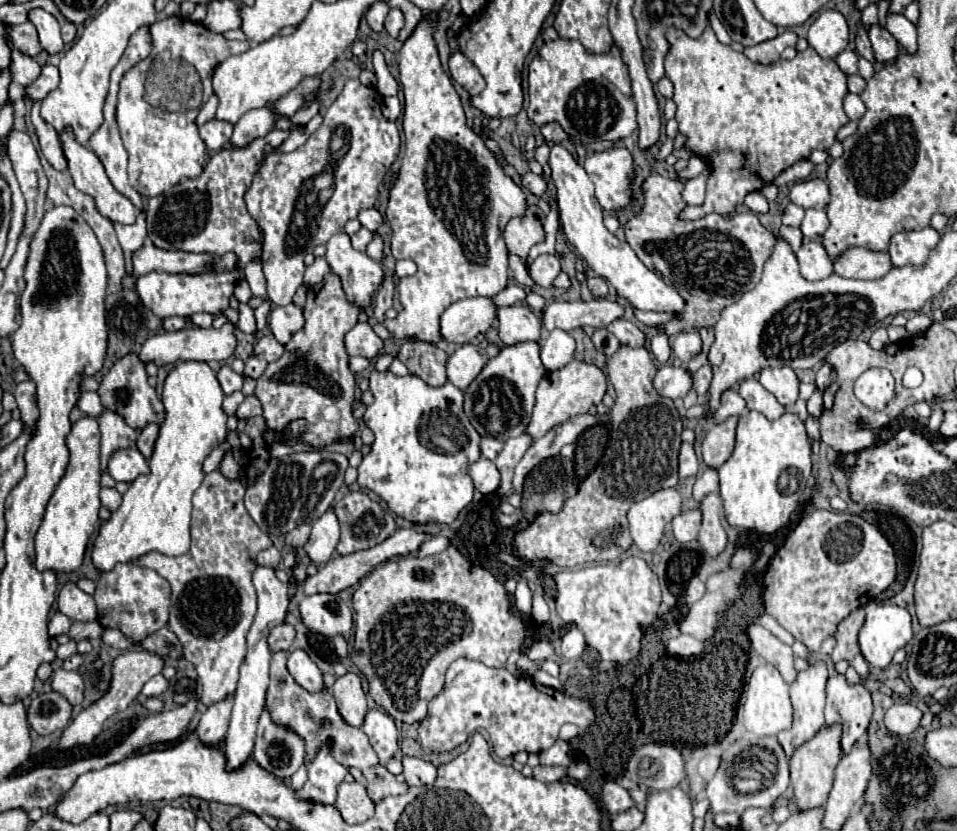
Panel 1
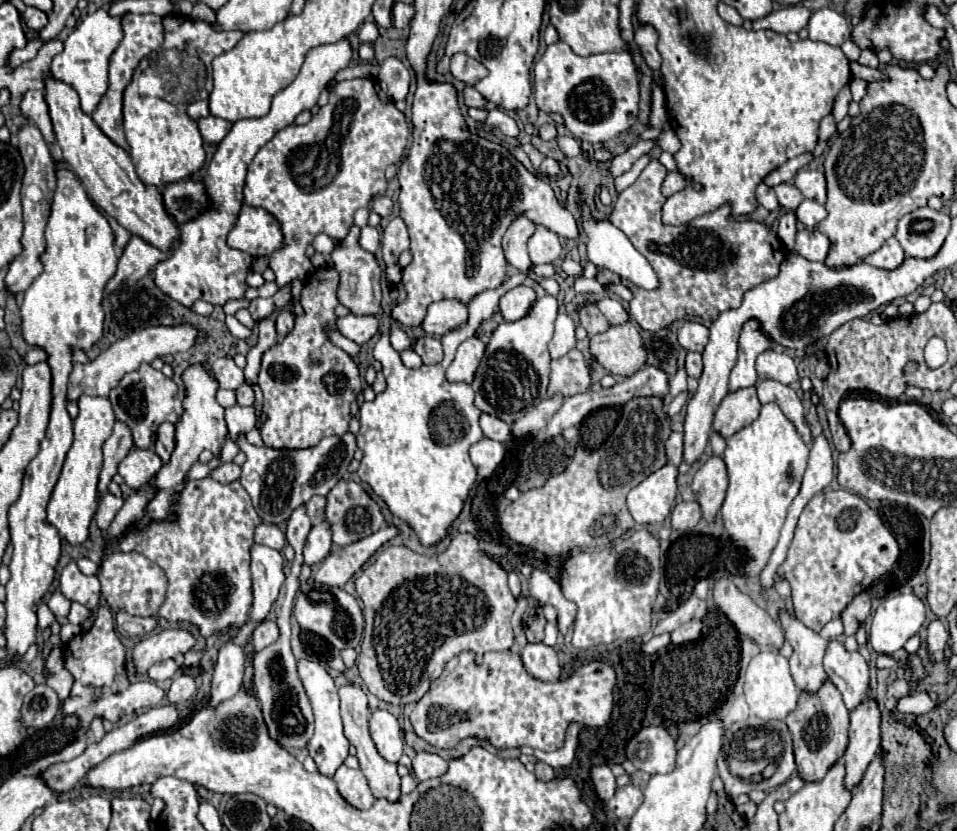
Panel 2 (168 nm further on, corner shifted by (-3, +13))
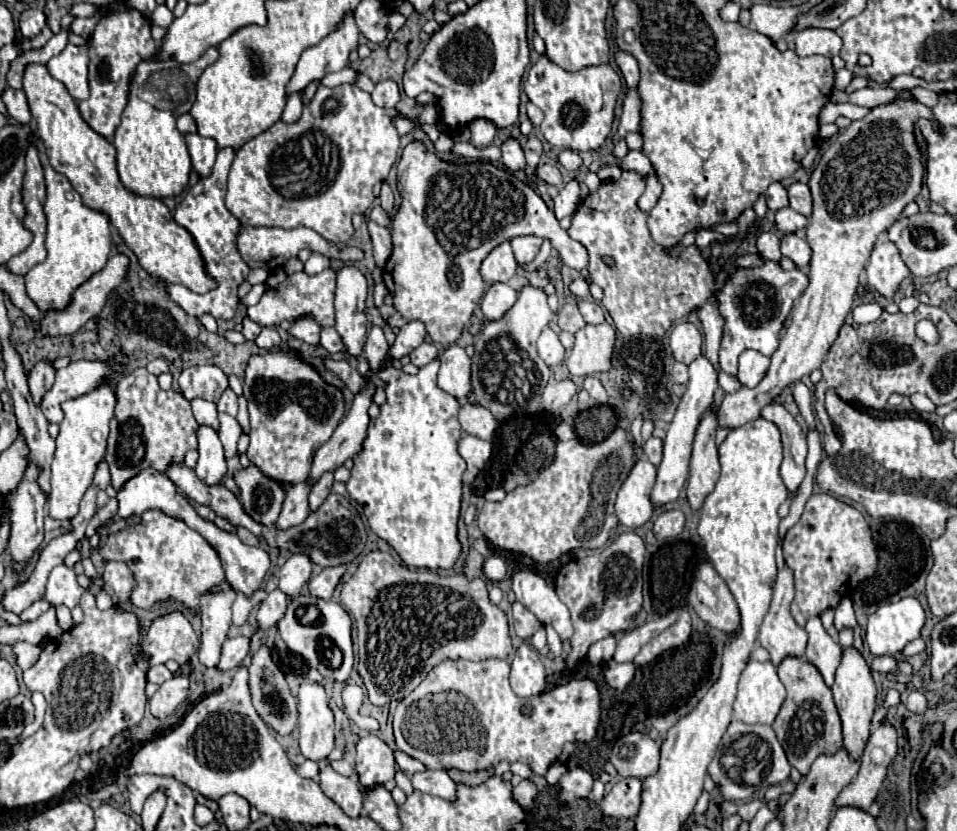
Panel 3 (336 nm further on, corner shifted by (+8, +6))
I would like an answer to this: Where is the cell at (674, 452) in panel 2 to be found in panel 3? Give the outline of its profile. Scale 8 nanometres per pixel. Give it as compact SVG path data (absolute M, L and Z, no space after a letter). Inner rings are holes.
M649 437L643 445L643 453L645 453L645 459L651 461L655 467L661 463L661 453L663 453L663 441L661 439L655 439L655 437Z

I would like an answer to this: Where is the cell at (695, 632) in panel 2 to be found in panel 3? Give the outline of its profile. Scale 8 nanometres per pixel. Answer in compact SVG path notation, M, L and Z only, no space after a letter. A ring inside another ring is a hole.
M681 609L679 619L671 627L667 627L661 635L657 635L653 641L649 641L641 649L641 653L633 659L635 667L643 667L643 665L651 663L657 655L661 655L667 649L685 645L685 641L689 641L689 635L691 635L691 617L689 617L687 609Z

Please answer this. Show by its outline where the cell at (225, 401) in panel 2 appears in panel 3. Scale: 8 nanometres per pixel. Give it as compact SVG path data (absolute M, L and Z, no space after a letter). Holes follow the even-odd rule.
M195 399L193 403L193 415L199 425L209 425L211 429L219 429L219 419L217 419L217 407L211 401L205 399Z

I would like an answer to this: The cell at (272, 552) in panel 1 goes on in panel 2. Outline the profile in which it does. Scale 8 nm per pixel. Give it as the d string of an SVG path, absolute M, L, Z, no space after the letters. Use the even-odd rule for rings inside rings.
M260 524L260 526L256 528L254 542L256 542L256 544L264 544L264 546L268 546L268 548L274 548L274 550L282 552L284 546L286 546L286 536L284 536L284 532L282 532L278 526L274 526L274 524Z

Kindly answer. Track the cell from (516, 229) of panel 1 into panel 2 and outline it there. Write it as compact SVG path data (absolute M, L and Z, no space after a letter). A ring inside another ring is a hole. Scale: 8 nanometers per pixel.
M518 216L504 234L502 248L504 248L506 260L508 260L508 264L512 264L520 272L526 272L532 264L528 258L526 242L534 234L534 230L536 230L534 222L530 222L526 216Z

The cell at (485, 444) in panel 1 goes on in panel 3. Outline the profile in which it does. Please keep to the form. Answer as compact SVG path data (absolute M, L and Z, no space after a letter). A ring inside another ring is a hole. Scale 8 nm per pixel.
M463 403L461 405L459 423L465 433L477 435L487 441L493 441L498 428L493 413L489 413L489 409L485 409L483 405L477 405L477 403Z

